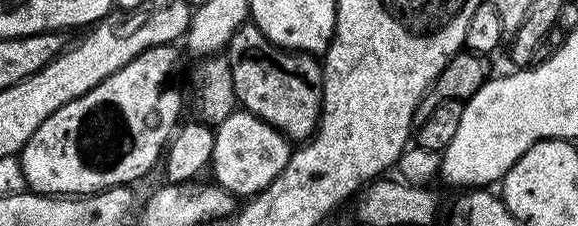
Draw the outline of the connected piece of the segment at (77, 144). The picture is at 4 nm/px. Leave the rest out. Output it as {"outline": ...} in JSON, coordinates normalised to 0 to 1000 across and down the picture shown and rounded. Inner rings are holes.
{"outline":[[[306,195],[272,199],[228,261],[208,314],[187,332],[180,367],[159,385],[138,438],[111,456],[104,491],[83,509],[48,615],[35,681],[40,783],[57,850],[74,863],[147,863],[192,836],[202,819],[223,823],[239,801],[266,726],[275,726],[284,664],[310,549],[308,412],[294,381],[294,319],[308,270]]]}

